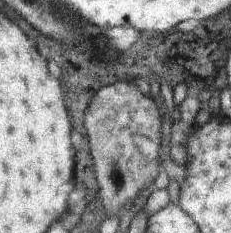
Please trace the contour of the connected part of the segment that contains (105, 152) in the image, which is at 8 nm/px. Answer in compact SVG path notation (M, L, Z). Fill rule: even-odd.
M116 82L94 94L86 109L84 125L94 157L94 171L106 215L122 215L124 206L134 202L138 191L155 180L162 169L158 164L162 115L152 98L144 97L132 82Z

